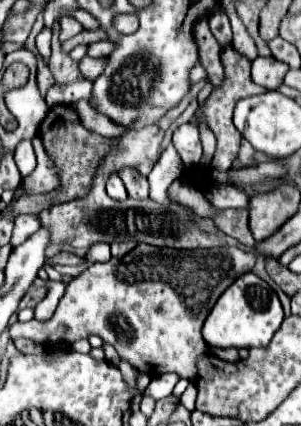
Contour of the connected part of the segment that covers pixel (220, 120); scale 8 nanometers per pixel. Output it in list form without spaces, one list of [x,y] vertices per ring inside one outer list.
[[[224,49],[222,51],[222,65],[224,65],[224,83],[210,93],[210,97],[206,99],[204,107],[202,107],[202,115],[208,123],[208,127],[212,129],[212,133],[216,135],[218,139],[218,145],[216,145],[216,153],[214,153],[214,159],[212,159],[212,167],[214,169],[220,169],[220,171],[226,171],[226,169],[232,169],[232,163],[238,159],[238,151],[240,151],[240,141],[242,141],[242,135],[240,131],[234,127],[232,123],[232,113],[234,113],[234,107],[240,99],[244,97],[250,97],[250,95],[258,95],[258,93],[264,93],[266,89],[256,85],[250,77],[250,63],[248,59],[244,59],[242,55],[238,55],[234,49]]]

